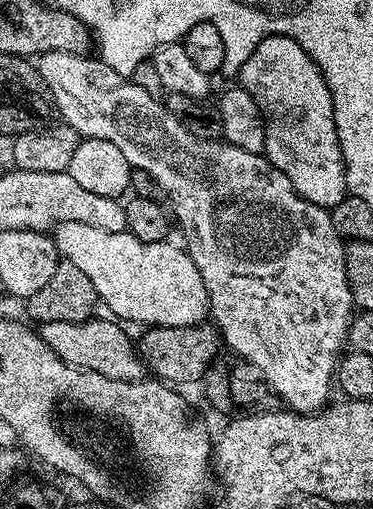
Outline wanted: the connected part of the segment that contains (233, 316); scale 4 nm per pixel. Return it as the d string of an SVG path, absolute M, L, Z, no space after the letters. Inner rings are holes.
M48 52L37 59L36 65L46 85L46 91L50 94L53 109L57 113L58 110L62 113L61 121L65 125L72 127L82 138L108 140L108 144L116 144L116 148L120 148L120 152L124 152L124 160L128 160L128 164L133 169L143 170L148 176L152 176L153 180L156 180L156 183L163 189L168 203L172 207L177 229L179 226L183 236L186 237L184 249L196 264L196 268L200 272L200 280L204 280L204 288L210 297L209 317L212 319L213 325L218 327L225 349L230 349L236 357L243 358L248 365L255 366L259 374L257 377L281 401L283 398L286 401L283 403L289 409L299 414L312 414L321 411L331 401L330 386L332 390L338 364L343 357L344 347L347 345L346 333L350 330L350 319L356 313L354 297L346 275L344 239L336 232L336 228L332 228L330 210L327 207L312 204L308 200L304 200L304 196L297 194L292 188L288 176L284 176L284 172L280 172L280 168L273 166L266 159L265 153L253 154L239 146L231 146L225 140L215 140L213 137L198 138L192 132L188 132L186 125L174 114L168 113L165 105L159 99L148 96L148 92L144 92L144 88L137 86L127 75L108 68L108 64L104 64L97 56L73 54L72 52Z

